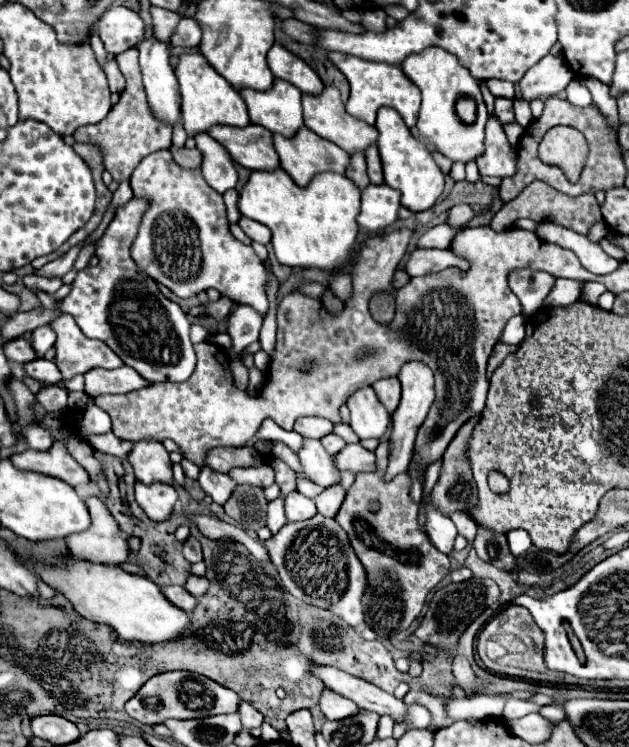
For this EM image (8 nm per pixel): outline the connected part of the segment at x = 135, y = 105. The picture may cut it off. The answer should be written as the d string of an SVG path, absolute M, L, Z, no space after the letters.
M130 48L128 52L122 52L120 56L116 56L118 68L126 78L126 88L120 92L120 100L110 108L108 116L104 120L100 120L98 124L88 124L88 126L80 126L74 132L74 140L76 142L90 142L90 144L98 144L100 150L106 156L106 170L112 174L112 178L116 182L124 182L130 178L132 170L136 168L136 164L156 152L156 150L164 150L168 148L172 142L170 136L170 128L162 126L160 122L156 122L156 118L150 114L145 90L141 84L141 70L138 66L138 50Z

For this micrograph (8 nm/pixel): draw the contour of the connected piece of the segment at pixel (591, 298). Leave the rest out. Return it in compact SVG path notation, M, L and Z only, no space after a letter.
M584 282L582 288L580 288L580 298L578 298L578 300L596 306L596 304L598 304L598 298L600 298L602 292L605 291L607 291L607 288L604 284L598 284L598 282Z

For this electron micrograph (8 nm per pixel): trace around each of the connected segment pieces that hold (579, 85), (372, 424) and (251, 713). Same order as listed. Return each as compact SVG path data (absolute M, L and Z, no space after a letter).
M576 76L570 80L570 84L566 86L566 98L570 104L574 106L586 106L592 102L592 96L590 96L590 90L584 86L582 80L578 80Z
M372 388L356 390L346 404L350 408L350 426L360 438L382 438L390 426L390 416Z
M242 702L242 704L240 704L238 714L240 714L240 718L242 718L242 726L244 726L246 730L258 728L258 726L262 724L262 720L264 720L264 716L262 716L256 708L252 708L252 704L248 704L248 702Z

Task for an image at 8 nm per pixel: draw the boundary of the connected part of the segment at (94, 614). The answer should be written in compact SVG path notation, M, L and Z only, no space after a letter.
M70 558L66 564L60 566L32 566L26 560L24 564L36 570L42 576L42 580L50 584L54 590L60 590L64 596L68 596L78 614L114 628L118 636L124 640L136 640L142 644L164 644L180 640L188 634L190 616L182 608L172 606L172 602L164 596L160 586L156 586L146 576L128 574L118 566L88 564L76 558Z

